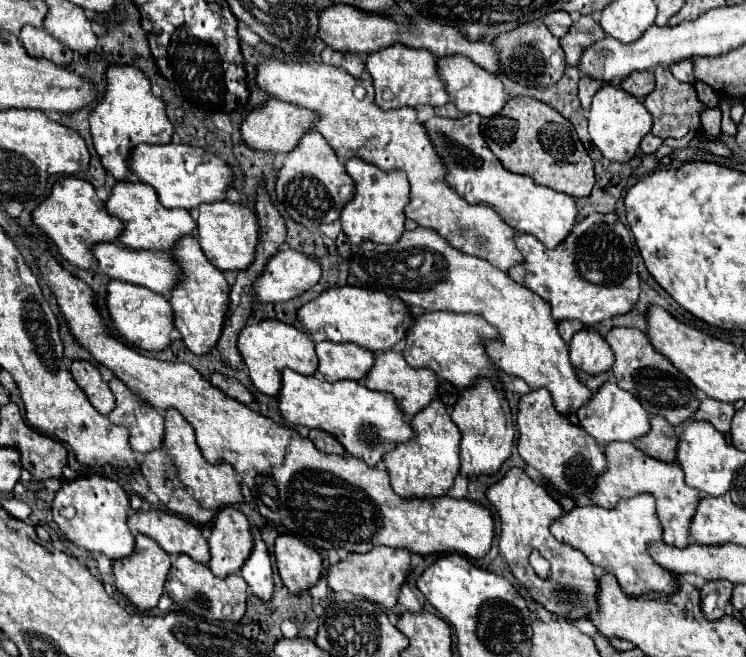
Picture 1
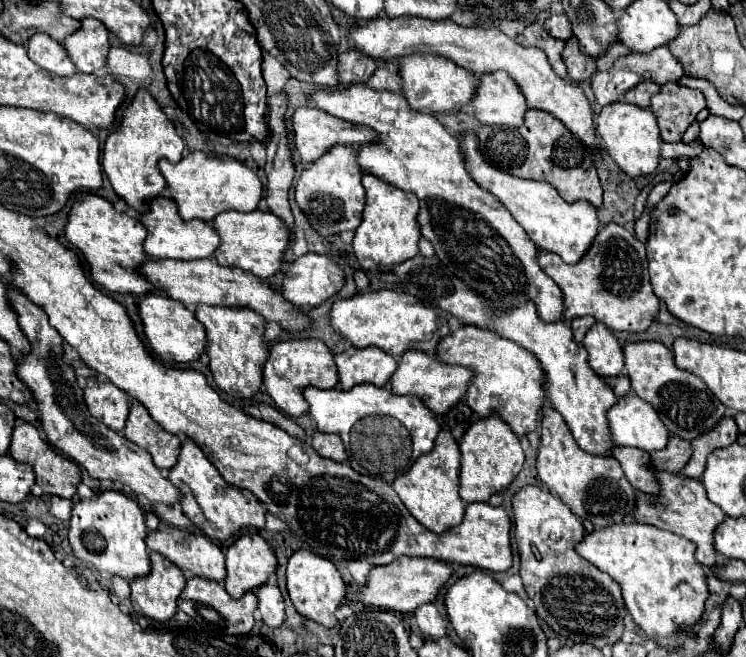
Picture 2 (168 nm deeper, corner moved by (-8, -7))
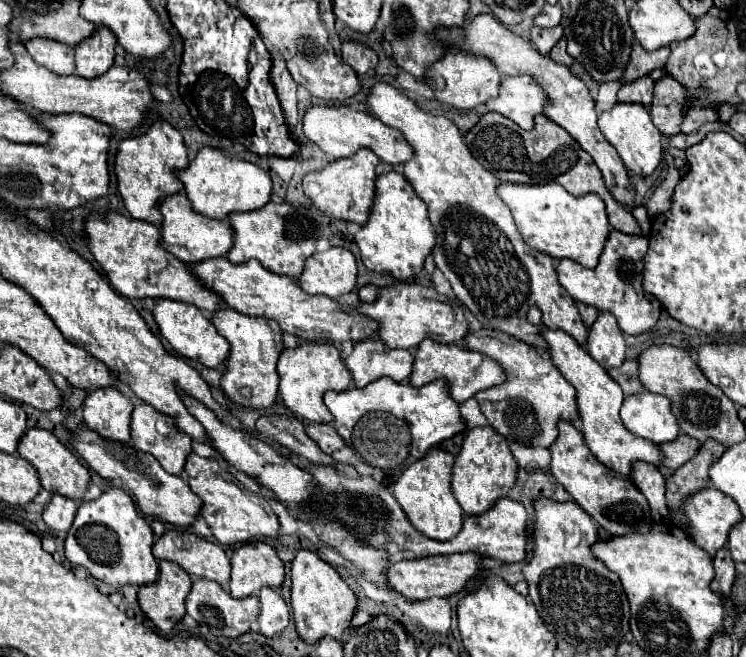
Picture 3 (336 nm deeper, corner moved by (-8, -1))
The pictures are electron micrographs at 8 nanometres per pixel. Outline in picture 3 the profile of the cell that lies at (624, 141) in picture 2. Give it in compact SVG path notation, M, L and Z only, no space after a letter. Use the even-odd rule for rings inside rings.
M616 103L610 111L600 115L598 125L600 125L602 135L608 139L608 143L612 143L616 147L624 165L632 173L636 173L640 177L648 177L654 173L654 169L662 161L662 133L652 123L650 113L644 105L640 105L640 103Z

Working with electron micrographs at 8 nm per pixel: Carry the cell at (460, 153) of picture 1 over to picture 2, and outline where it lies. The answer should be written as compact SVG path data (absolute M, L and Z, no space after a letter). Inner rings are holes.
M470 131L460 135L460 149L464 153L464 163L466 163L470 177L482 189L492 193L512 213L512 217L524 227L524 231L536 243L536 247L560 255L564 263L580 261L580 257L584 255L584 251L590 247L592 239L598 233L596 209L588 201L576 201L576 203L568 205L550 183L518 179L514 175L508 175L508 173L496 169L492 163L488 163L484 159L484 155L478 149L476 135Z

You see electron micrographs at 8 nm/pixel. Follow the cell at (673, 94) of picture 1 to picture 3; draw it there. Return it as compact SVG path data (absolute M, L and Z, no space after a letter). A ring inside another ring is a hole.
M664 75L656 81L650 115L662 135L670 137L680 133L680 123L684 119L684 101L684 87L676 79Z

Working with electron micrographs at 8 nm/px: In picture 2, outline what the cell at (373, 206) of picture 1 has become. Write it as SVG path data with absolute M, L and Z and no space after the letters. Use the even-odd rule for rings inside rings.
M368 173L362 177L362 185L366 189L366 209L364 209L364 219L356 229L354 243L352 243L358 263L364 269L380 271L416 255L418 239L420 239L420 229L416 223L416 215L418 215L416 195L406 193L394 185L388 185L382 179Z

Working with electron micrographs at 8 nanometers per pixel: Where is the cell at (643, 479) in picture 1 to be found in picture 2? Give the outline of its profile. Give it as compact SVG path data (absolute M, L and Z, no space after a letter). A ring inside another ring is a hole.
M654 471L654 477L660 485L660 493L648 495L636 489L636 505L634 505L634 519L640 523L654 523L656 527L664 527L676 535L682 535L696 543L696 561L702 565L714 565L716 563L716 551L712 543L714 529L724 521L726 513L716 507L706 495L704 495L704 485L696 479L684 477L680 473L670 473L670 471Z

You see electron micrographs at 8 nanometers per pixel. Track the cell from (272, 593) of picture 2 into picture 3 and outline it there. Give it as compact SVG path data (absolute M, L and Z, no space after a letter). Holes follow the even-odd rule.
M260 591L260 615L258 615L258 625L260 633L264 637L274 637L282 633L288 627L290 619L290 609L284 603L282 595L276 591Z

